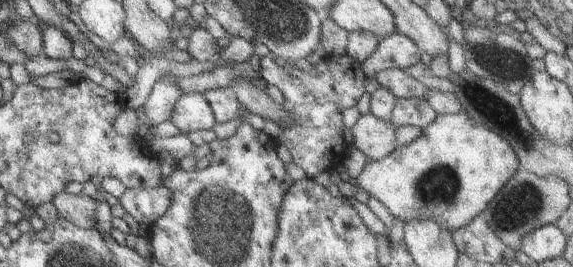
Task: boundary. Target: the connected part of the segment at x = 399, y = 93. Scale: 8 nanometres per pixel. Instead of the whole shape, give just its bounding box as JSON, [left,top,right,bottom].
[374,69,428,100]

